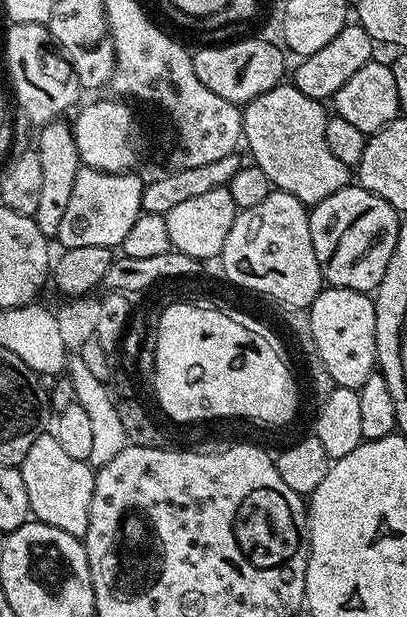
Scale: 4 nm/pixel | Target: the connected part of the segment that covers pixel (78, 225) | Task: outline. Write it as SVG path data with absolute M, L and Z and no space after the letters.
M81 166L74 177L70 201L66 213L58 227L55 242L61 248L82 249L89 245L102 245L113 249L119 248L126 241L126 233L134 221L138 221L142 205L142 193L145 180L136 173L126 171L99 171L93 167Z

